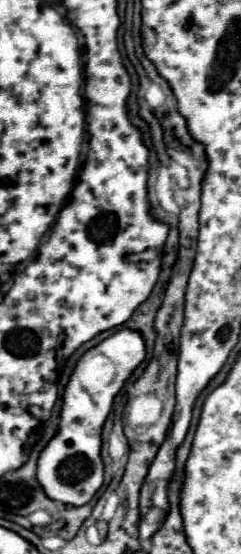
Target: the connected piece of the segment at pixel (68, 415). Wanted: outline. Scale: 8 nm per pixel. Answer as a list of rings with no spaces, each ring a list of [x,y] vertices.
[[[119,329],[105,341],[89,349],[77,363],[63,395],[61,423],[55,437],[39,455],[37,479],[47,497],[67,505],[85,505],[103,485],[103,459],[101,459],[101,429],[111,413],[113,399],[143,363],[147,355],[141,331]]]

